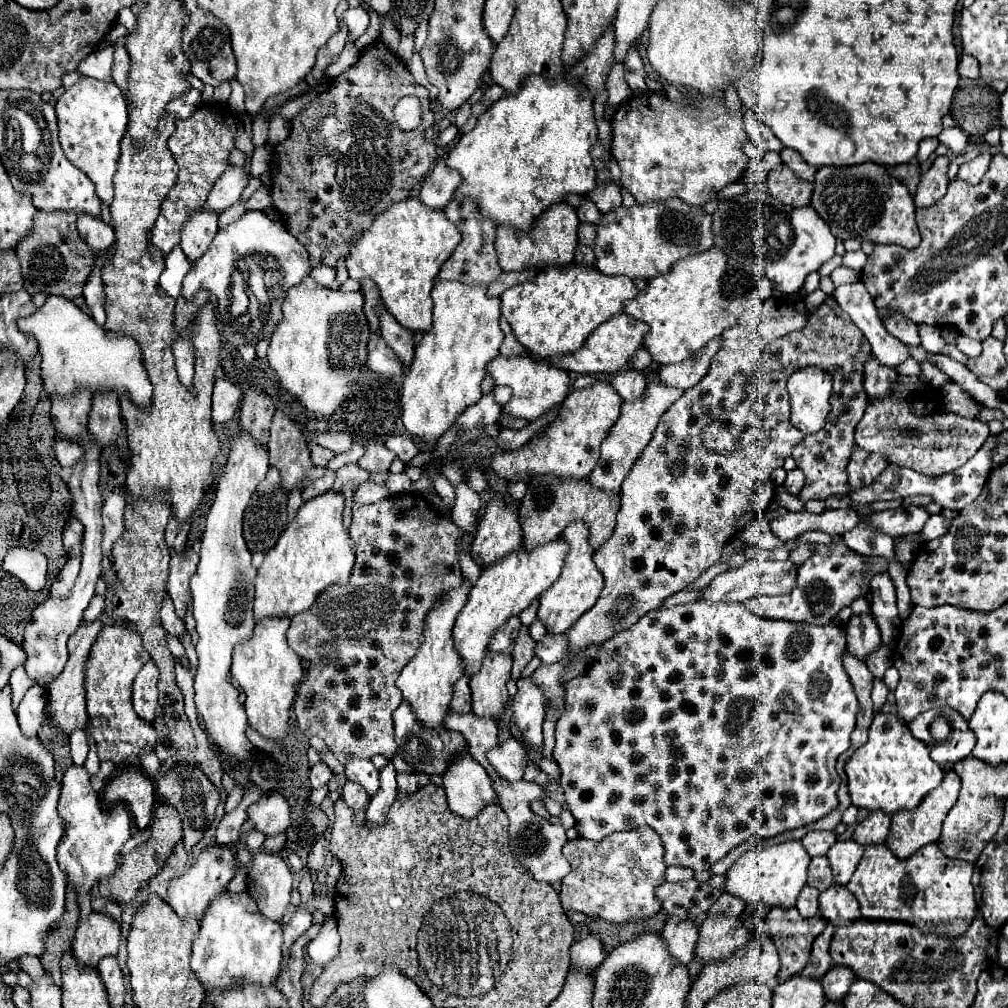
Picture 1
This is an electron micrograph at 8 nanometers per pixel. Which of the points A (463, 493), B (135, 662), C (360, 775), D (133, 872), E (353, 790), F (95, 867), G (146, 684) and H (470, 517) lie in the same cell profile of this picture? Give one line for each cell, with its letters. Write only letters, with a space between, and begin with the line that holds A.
A H
B
C
D
E
F
G

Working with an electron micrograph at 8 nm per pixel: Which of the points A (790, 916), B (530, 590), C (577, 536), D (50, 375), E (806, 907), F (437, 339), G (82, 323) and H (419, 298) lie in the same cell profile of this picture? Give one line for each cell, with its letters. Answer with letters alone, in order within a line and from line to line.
A
B
C
D G
E
F
H

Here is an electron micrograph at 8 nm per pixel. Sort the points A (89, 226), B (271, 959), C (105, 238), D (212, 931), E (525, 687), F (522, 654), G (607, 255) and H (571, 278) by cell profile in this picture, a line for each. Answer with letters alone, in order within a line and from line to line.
A C
B D
E
F
G
H

